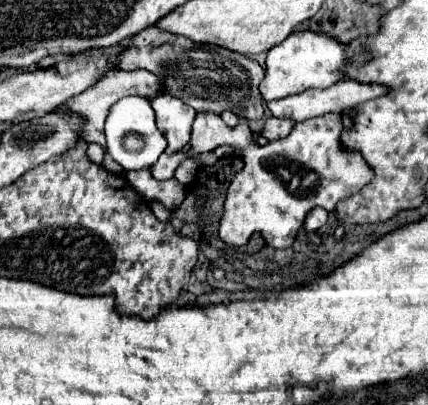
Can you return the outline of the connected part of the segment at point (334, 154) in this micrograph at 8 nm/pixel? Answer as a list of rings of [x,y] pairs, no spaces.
[[[198,112],[192,126],[190,150],[162,154],[158,162],[150,168],[150,172],[156,180],[168,180],[174,176],[174,170],[182,158],[211,152],[220,144],[228,144],[236,150],[240,148],[244,168],[240,170],[240,174],[236,174],[228,188],[226,206],[218,230],[220,240],[230,246],[244,246],[254,232],[260,232],[264,234],[268,246],[290,248],[294,242],[294,234],[300,230],[306,214],[312,208],[320,206],[332,212],[338,200],[356,194],[374,176],[374,172],[364,164],[358,152],[342,150],[340,132],[342,116],[324,114],[322,118],[310,118],[302,124],[296,124],[292,132],[282,140],[258,146],[252,142],[252,132],[246,122],[230,128],[222,122],[218,114]]]

